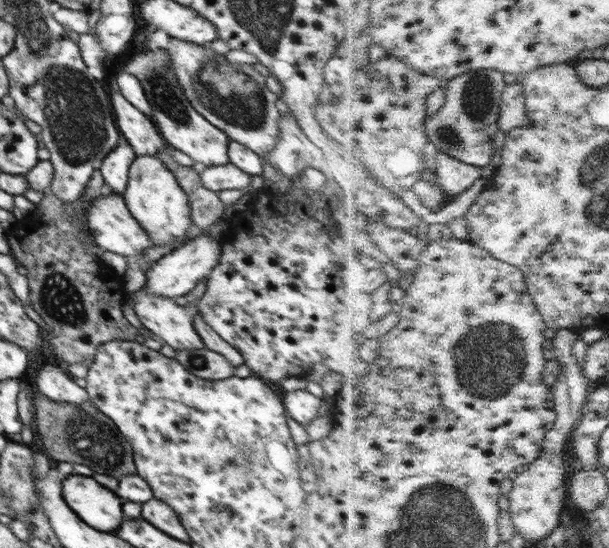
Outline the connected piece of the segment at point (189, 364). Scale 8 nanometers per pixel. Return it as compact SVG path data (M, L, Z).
M210 349L177 352L176 360L190 373L206 380L222 380L234 376L235 368L222 355Z

